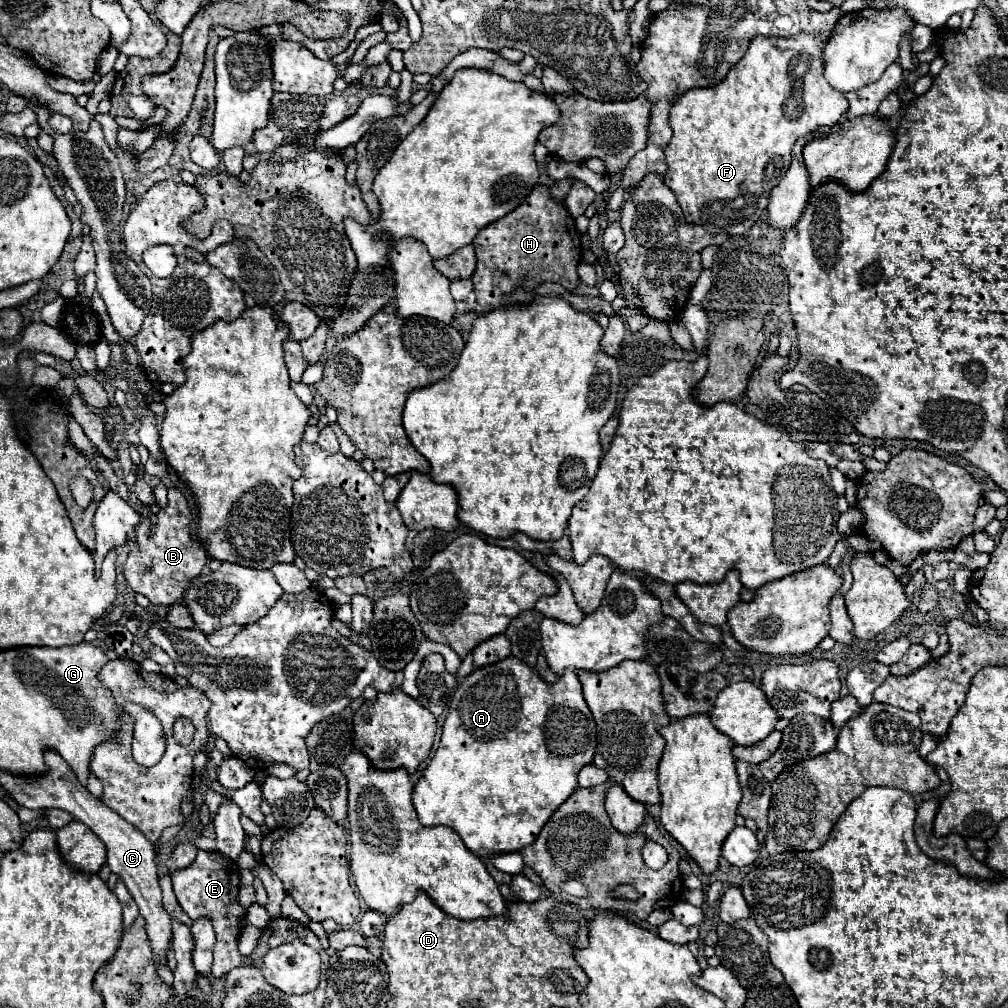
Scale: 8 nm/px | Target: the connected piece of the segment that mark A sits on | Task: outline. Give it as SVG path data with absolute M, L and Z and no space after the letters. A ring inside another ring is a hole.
M510 656L496 662L496 664L490 664L488 668L476 668L456 688L454 698L450 702L446 724L442 728L440 746L434 752L434 758L430 760L426 770L422 772L420 782L414 786L412 800L414 800L416 814L418 814L418 822L422 826L448 826L448 828L452 828L462 838L466 848L470 852L474 852L476 856L480 856L480 858L492 858L496 854L518 852L520 848L532 844L538 838L540 830L550 820L554 810L562 802L566 802L568 796L578 788L578 772L580 772L582 766L592 762L594 752L596 752L596 724L594 724L592 712L590 712L590 708L588 708L588 704L586 704L586 700L582 696L582 686L580 686L576 670L568 670L564 676L558 678L556 684L546 684L544 680L540 680L540 676L538 676L538 672L534 668L528 668L528 664L520 664L518 660L512 660Z

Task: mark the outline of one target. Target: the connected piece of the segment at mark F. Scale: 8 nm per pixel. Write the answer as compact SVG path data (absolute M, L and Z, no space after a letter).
M804 34L794 36L792 40L776 40L776 38L762 38L760 36L760 40L752 40L748 52L744 54L744 60L740 60L740 64L736 64L732 68L732 72L728 72L724 84L718 84L716 88L708 88L708 90L706 88L688 90L674 102L672 112L670 112L670 126L674 130L674 136L672 136L670 144L666 146L668 172L664 174L664 184L676 194L686 222L700 224L708 230L720 230L728 236L744 236L744 232L748 232L760 220L760 216L764 214L764 210L768 206L768 196L770 196L772 188L780 182L780 178L788 170L792 144L800 136L804 136L808 132L814 132L818 126L832 126L844 116L844 112L848 110L848 100L844 98L842 92L832 90L832 86L824 80L824 62L822 62L820 52L822 52L826 40L828 40L828 36L820 36L820 40L816 40L816 36L804 36Z

